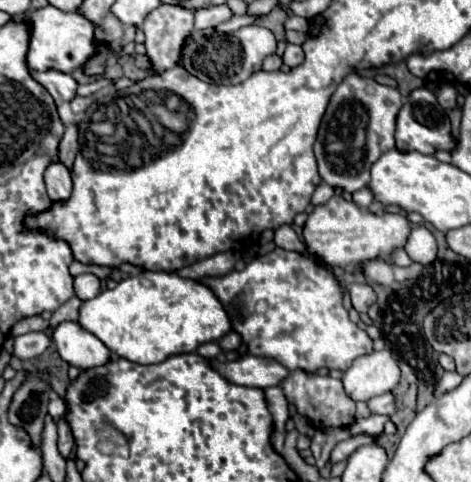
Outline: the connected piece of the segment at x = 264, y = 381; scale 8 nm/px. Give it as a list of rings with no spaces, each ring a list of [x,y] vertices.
[[[247,354],[245,358],[241,356],[235,362],[211,360],[211,364],[231,382],[263,390],[269,386],[279,386],[281,380],[289,376],[289,370],[283,364],[277,364],[277,360],[261,360],[261,356],[251,356],[251,354]]]

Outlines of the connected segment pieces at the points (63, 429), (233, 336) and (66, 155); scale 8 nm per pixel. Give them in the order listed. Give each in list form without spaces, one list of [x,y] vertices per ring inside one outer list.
[[[61,420],[59,422],[59,442],[57,442],[61,456],[69,458],[73,454],[73,446],[75,446],[75,442],[73,442],[73,436],[71,436],[71,428],[65,420]]]
[[[229,332],[227,336],[223,336],[223,338],[219,340],[219,346],[223,348],[223,352],[237,350],[237,346],[241,346],[241,336],[237,336],[237,332]]]
[[[67,124],[67,126],[65,126],[65,134],[63,134],[63,138],[61,138],[61,144],[59,144],[59,160],[61,160],[67,168],[71,168],[77,150],[79,150],[77,124]]]

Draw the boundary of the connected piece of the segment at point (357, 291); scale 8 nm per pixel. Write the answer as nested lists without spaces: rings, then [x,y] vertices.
[[[353,284],[349,288],[349,294],[351,294],[351,302],[353,302],[353,308],[363,314],[369,310],[369,306],[375,302],[375,292],[369,284]]]

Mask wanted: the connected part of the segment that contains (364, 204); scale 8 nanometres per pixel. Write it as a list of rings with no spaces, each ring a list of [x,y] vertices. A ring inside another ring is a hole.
[[[363,188],[363,190],[357,190],[355,194],[353,194],[353,202],[357,204],[357,206],[361,206],[361,208],[369,208],[375,200],[373,200],[373,192],[369,190],[369,188]]]

